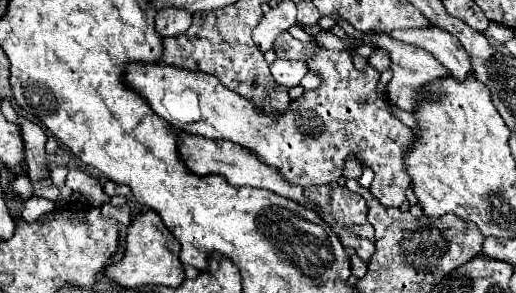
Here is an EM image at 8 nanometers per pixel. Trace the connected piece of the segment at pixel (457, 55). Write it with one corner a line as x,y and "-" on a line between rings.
429,27
429,29
397,29
397,31
391,31
389,37
397,39
397,41
403,41
403,43
409,43
409,45
417,45
417,47
427,49
459,81
467,79
473,73
471,59
465,53
465,49
459,43
459,39
453,37
451,33
439,29
439,27

